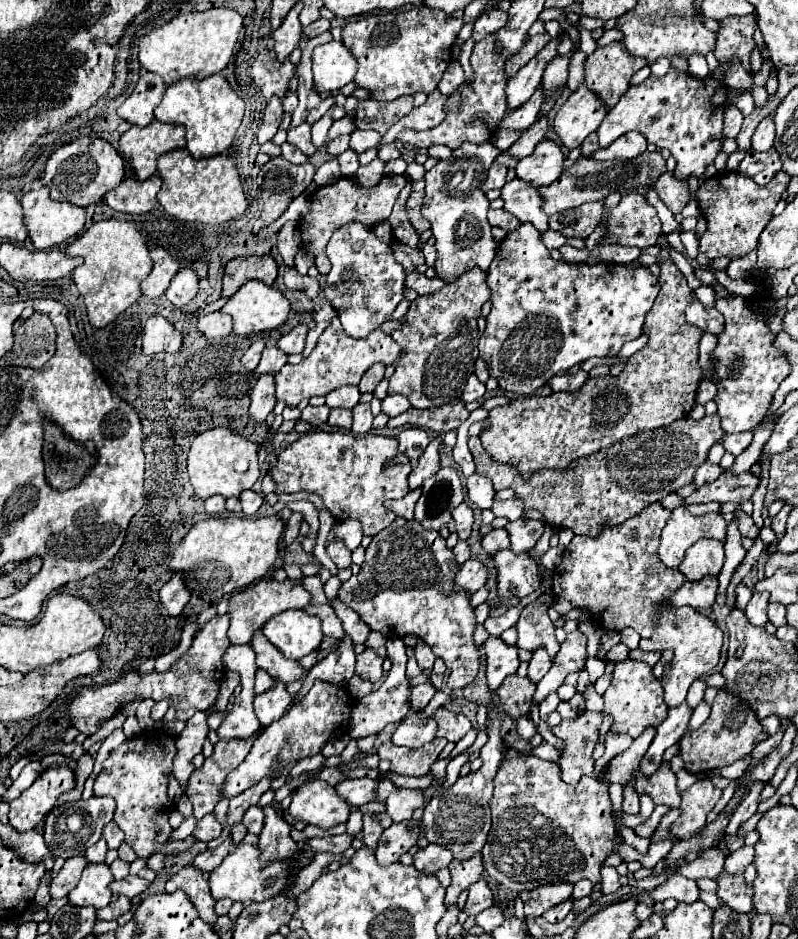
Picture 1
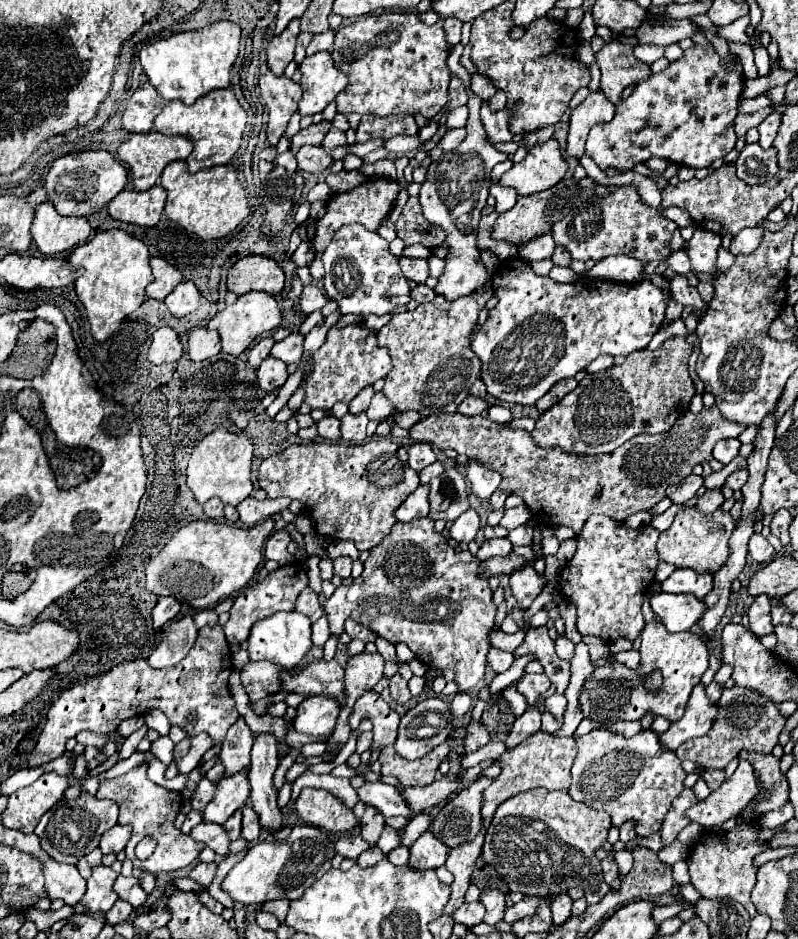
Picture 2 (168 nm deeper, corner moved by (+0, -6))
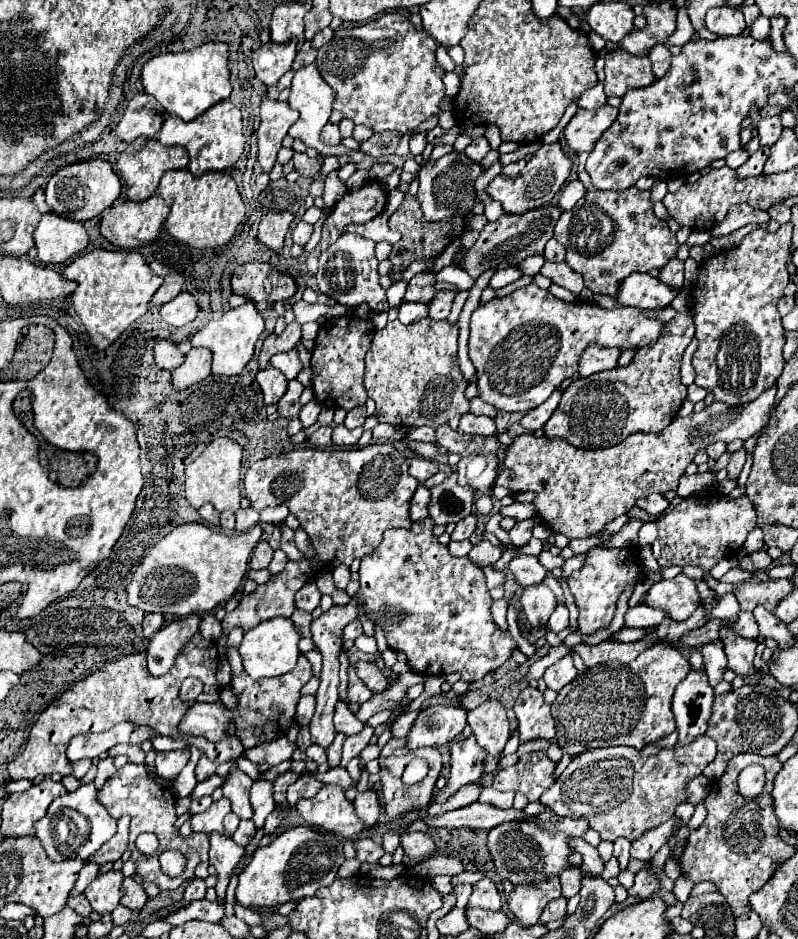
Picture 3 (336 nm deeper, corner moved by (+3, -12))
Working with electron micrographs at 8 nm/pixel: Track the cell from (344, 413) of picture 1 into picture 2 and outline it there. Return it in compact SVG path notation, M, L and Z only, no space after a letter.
M323 417L321 421L317 421L317 429L319 429L319 435L325 437L325 439L329 439L329 441L341 439L339 419L337 417Z

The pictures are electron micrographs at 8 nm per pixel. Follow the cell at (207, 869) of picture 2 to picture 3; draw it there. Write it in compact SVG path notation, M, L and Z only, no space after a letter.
M194 877L194 879L190 879L190 883L186 885L184 901L190 903L190 901L194 901L194 899L204 899L204 893L206 893L206 883L204 883L204 879Z

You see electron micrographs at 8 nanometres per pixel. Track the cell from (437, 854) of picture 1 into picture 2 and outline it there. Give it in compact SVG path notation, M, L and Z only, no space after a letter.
M425 831L413 845L411 845L411 857L409 857L409 867L415 871L425 871L425 869L437 869L445 865L447 859L447 847L443 841L439 841L433 833Z

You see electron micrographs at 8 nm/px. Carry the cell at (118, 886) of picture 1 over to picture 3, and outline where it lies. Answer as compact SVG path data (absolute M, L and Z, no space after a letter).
M130 877L124 879L124 883L122 883L122 893L124 893L124 895L122 895L120 903L126 905L126 907L132 909L132 911L142 909L144 903L146 903L146 899L148 899L148 895L146 895L144 889L142 889L142 885L140 885L138 881L130 879Z

